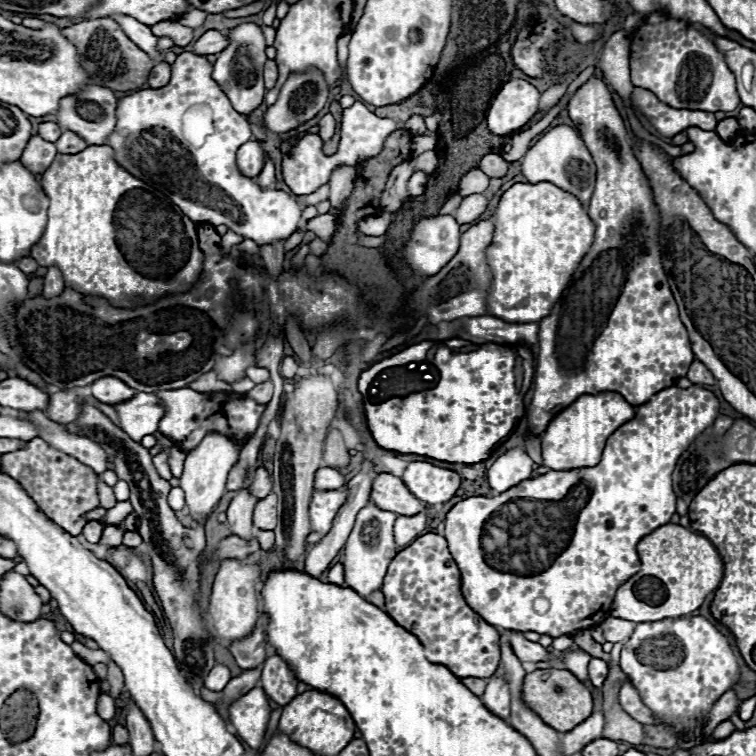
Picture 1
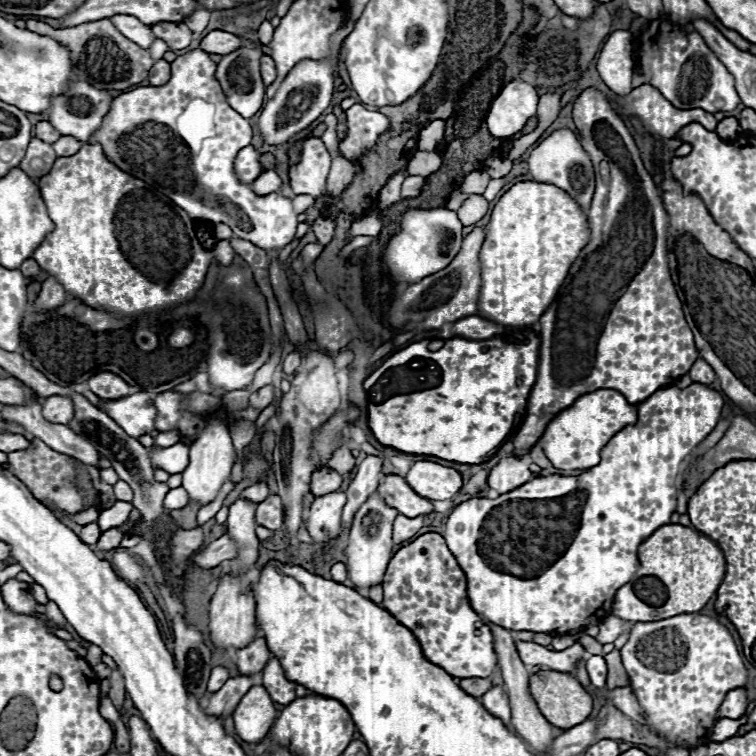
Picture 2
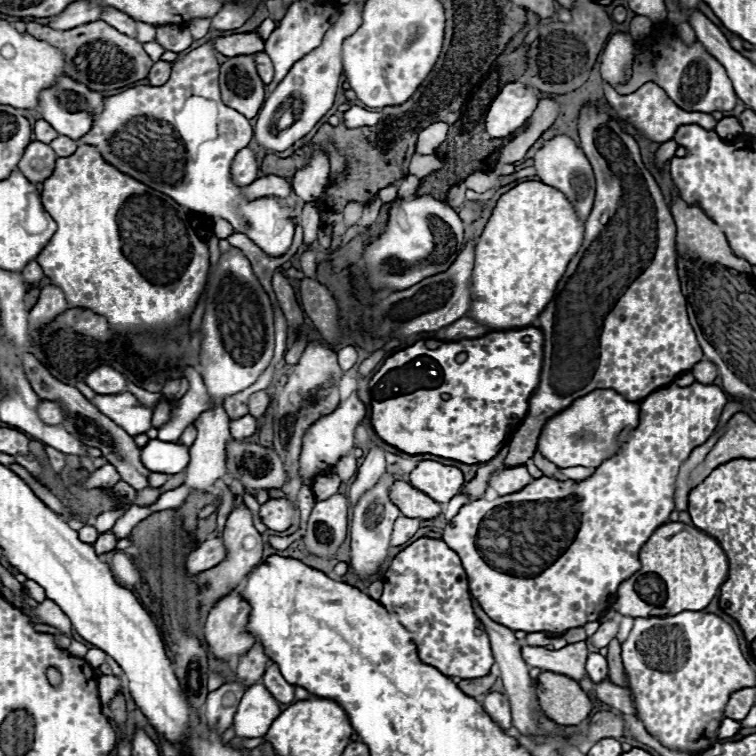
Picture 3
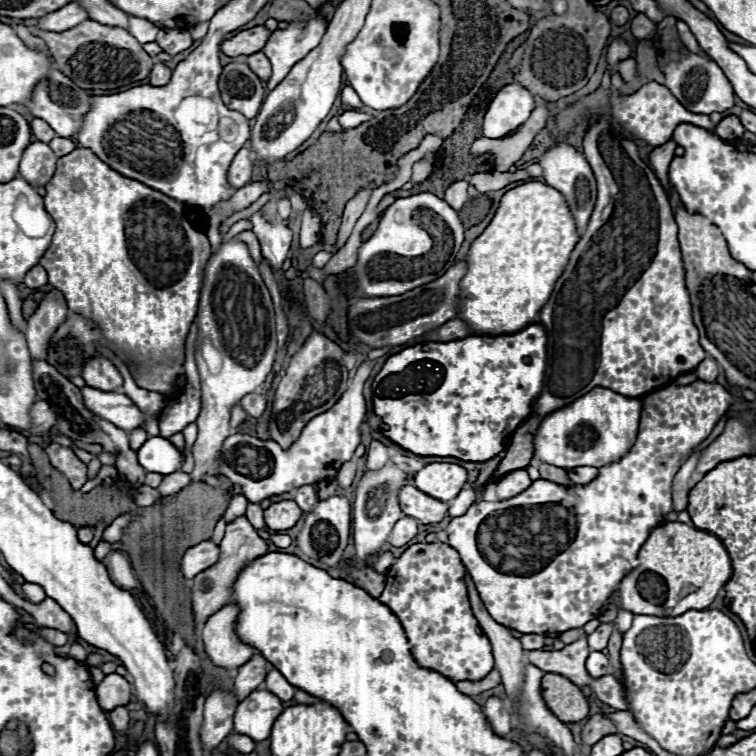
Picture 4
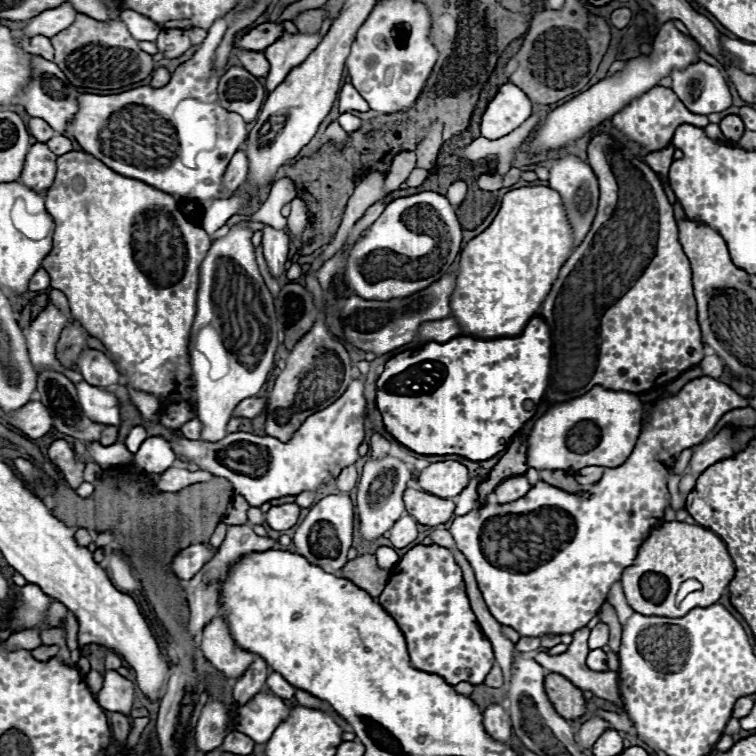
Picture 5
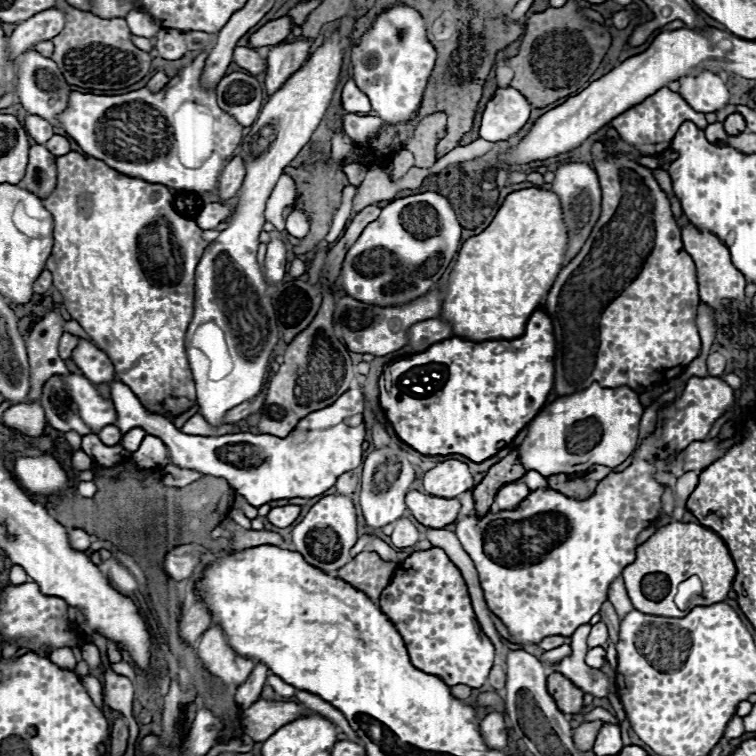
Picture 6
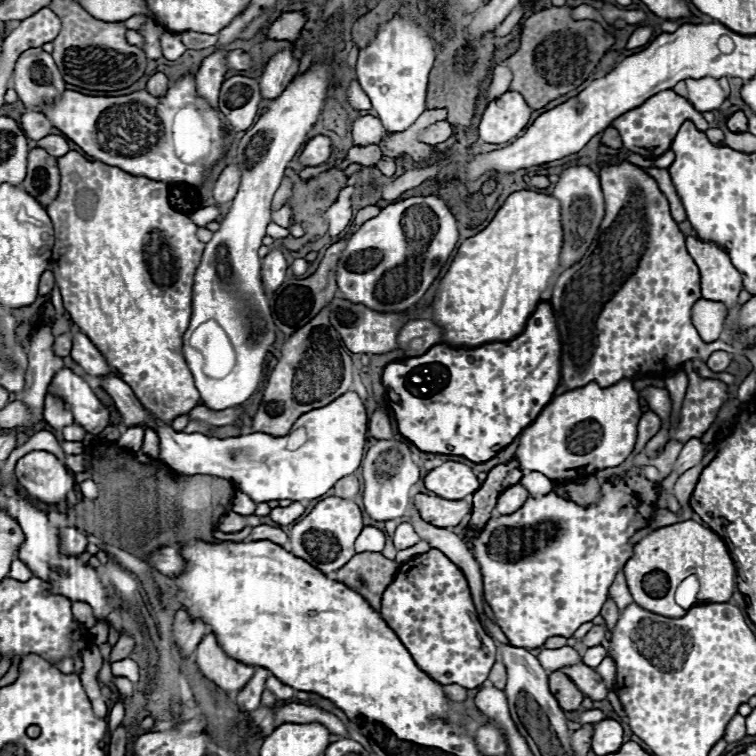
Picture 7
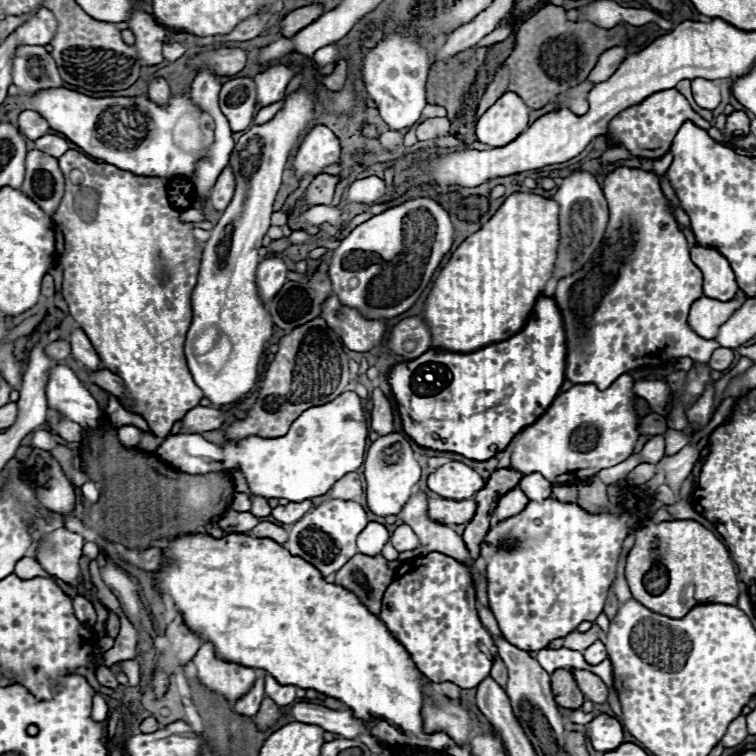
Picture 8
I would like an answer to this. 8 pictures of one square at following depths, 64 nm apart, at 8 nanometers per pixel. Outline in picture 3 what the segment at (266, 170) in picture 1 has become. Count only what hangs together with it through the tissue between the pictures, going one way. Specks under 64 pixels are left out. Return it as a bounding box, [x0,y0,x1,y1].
[244,174,290,200]

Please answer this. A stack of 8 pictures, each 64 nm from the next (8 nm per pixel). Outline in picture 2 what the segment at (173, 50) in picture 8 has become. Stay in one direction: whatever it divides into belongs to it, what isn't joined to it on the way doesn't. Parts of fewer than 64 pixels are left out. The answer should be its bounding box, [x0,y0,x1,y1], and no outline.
[152,22,192,50]

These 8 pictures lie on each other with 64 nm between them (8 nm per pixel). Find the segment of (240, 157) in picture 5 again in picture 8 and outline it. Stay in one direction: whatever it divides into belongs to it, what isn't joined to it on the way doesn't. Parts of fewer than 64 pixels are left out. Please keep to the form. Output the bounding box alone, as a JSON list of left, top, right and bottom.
[210,166,236,210]

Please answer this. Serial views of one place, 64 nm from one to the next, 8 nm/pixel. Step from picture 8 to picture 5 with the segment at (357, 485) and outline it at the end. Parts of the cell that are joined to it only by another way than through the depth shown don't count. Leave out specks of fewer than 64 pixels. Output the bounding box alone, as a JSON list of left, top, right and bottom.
[336,466,358,492]

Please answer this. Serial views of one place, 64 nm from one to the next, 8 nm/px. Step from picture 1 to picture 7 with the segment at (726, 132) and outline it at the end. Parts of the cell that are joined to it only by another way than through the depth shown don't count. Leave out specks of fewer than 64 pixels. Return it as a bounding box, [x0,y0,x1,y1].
[726,112,748,132]

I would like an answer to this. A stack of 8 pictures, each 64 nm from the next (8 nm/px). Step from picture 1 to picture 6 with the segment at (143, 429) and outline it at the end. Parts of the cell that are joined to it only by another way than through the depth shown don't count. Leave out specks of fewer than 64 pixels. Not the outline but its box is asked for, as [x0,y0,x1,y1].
[62,376,116,432]

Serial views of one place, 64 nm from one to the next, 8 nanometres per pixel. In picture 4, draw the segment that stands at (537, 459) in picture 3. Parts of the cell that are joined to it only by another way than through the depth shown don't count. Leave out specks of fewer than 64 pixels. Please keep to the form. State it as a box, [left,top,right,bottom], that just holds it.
[538,462,572,486]

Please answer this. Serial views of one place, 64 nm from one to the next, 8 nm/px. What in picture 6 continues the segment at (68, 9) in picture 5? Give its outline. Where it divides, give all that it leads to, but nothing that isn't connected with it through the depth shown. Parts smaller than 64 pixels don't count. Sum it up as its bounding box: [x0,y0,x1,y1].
[10,8,66,58]

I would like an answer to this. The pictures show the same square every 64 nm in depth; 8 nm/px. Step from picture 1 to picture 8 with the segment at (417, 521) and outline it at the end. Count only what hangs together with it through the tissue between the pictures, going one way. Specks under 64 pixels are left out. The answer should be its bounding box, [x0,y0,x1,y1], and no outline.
[390,524,420,552]

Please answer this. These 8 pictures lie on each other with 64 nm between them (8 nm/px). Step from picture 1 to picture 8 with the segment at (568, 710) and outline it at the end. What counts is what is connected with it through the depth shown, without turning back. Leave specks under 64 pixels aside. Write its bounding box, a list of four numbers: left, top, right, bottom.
[552,668,584,710]

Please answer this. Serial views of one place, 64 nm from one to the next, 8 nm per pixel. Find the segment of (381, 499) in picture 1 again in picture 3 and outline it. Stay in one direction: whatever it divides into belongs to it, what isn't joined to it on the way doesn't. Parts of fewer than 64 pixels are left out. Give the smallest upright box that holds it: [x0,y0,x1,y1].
[388,480,440,520]

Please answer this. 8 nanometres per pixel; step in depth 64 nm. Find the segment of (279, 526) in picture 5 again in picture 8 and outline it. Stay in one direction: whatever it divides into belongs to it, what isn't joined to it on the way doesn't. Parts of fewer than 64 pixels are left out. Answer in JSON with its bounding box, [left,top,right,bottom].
[272,502,312,524]

